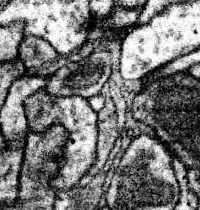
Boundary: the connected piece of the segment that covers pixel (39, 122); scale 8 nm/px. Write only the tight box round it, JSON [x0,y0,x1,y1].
[24,91,98,189]

